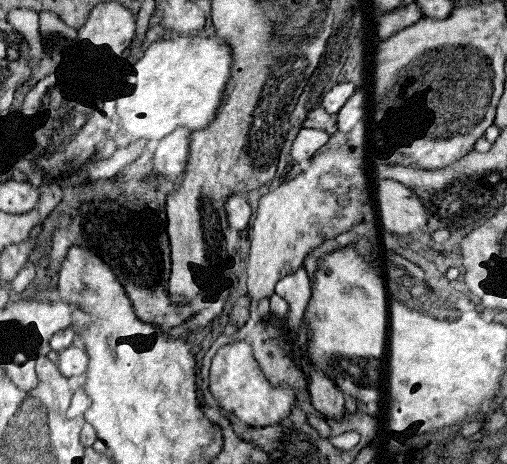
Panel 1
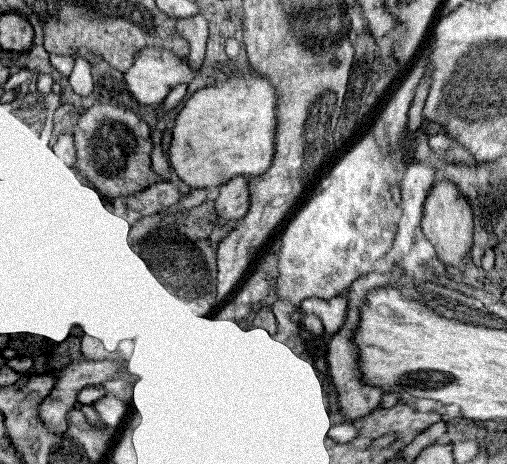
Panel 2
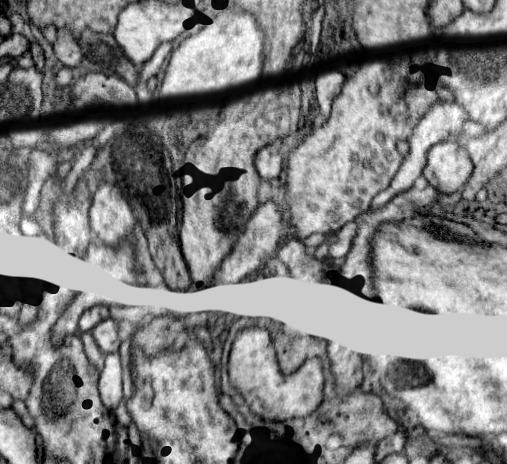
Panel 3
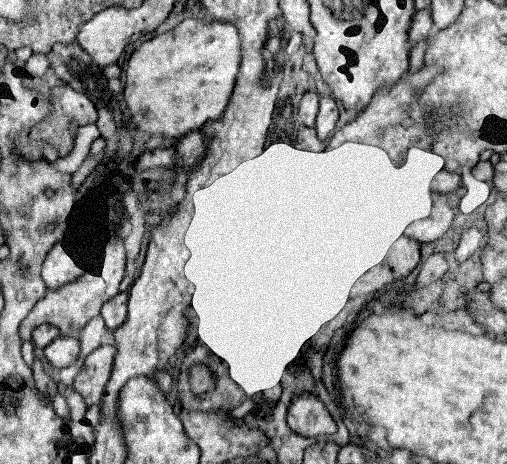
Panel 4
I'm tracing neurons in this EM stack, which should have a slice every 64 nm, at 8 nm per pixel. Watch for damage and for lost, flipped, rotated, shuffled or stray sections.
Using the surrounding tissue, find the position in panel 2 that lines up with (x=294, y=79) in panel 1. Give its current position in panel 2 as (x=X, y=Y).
(x=327, y=109)

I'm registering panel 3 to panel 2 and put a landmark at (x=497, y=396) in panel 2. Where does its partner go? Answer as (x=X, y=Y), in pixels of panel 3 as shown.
(x=458, y=401)

